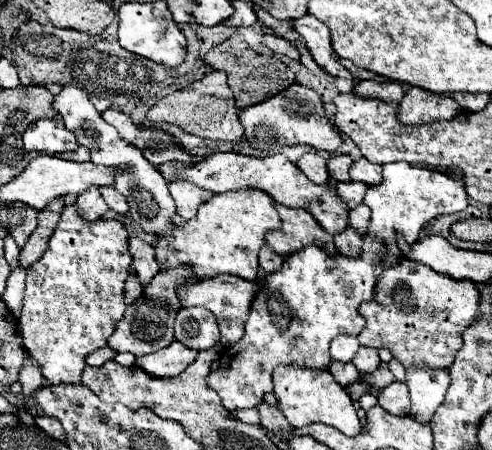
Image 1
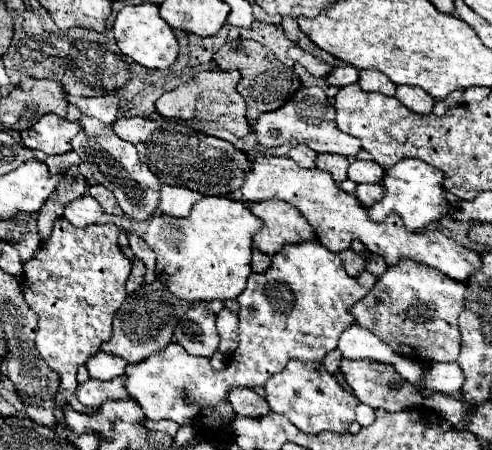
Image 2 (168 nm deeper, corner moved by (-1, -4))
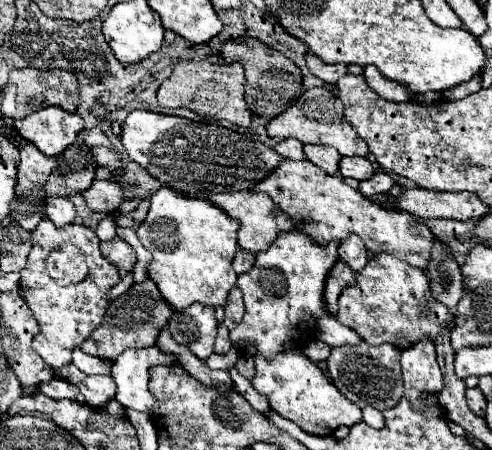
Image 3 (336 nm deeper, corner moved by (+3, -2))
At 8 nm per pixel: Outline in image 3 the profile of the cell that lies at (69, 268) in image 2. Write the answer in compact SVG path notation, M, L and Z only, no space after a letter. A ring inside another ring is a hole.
M42 218L42 222L32 230L32 244L28 264L20 270L20 292L40 326L40 332L34 336L34 350L48 366L62 368L72 362L72 350L80 346L96 326L100 326L110 304L110 290L120 282L120 274L118 266L100 254L96 232L84 224L74 222L64 228L56 228L52 220ZM68 262L72 262L72 268L84 266L84 270L88 270L86 276L80 280L62 276L60 270L70 268Z

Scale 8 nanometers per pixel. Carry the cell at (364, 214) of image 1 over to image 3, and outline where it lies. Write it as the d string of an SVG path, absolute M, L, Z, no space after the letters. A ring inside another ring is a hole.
M350 236L348 240L340 242L338 254L340 254L340 260L344 260L354 272L360 272L368 264L368 250L364 242L360 242L360 238L356 236Z

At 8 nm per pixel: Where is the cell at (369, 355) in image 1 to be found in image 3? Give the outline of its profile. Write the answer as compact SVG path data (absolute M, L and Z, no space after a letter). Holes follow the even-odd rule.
M364 342L360 346L332 348L332 354L326 360L326 366L334 386L360 408L374 406L376 410L386 410L396 406L404 394L402 374L400 374L400 350L390 344L370 346Z

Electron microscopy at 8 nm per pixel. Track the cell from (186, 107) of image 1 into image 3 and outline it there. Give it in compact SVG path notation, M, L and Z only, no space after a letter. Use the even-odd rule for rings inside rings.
M184 60L174 66L174 72L158 88L158 104L164 108L188 108L208 120L228 120L236 126L248 128L252 112L244 100L244 68L240 64L210 64L206 60Z

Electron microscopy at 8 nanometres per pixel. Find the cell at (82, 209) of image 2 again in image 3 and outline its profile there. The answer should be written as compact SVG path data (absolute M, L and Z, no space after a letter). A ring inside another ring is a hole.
M48 198L46 200L46 216L58 228L62 228L76 220L76 208L68 198Z

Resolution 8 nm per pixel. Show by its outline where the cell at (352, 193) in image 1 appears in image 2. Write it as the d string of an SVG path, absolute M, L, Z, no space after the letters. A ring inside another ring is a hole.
M360 184L354 194L356 194L356 198L362 202L362 206L370 208L370 206L376 204L378 200L382 200L382 196L384 196L384 186L380 186L380 184Z

